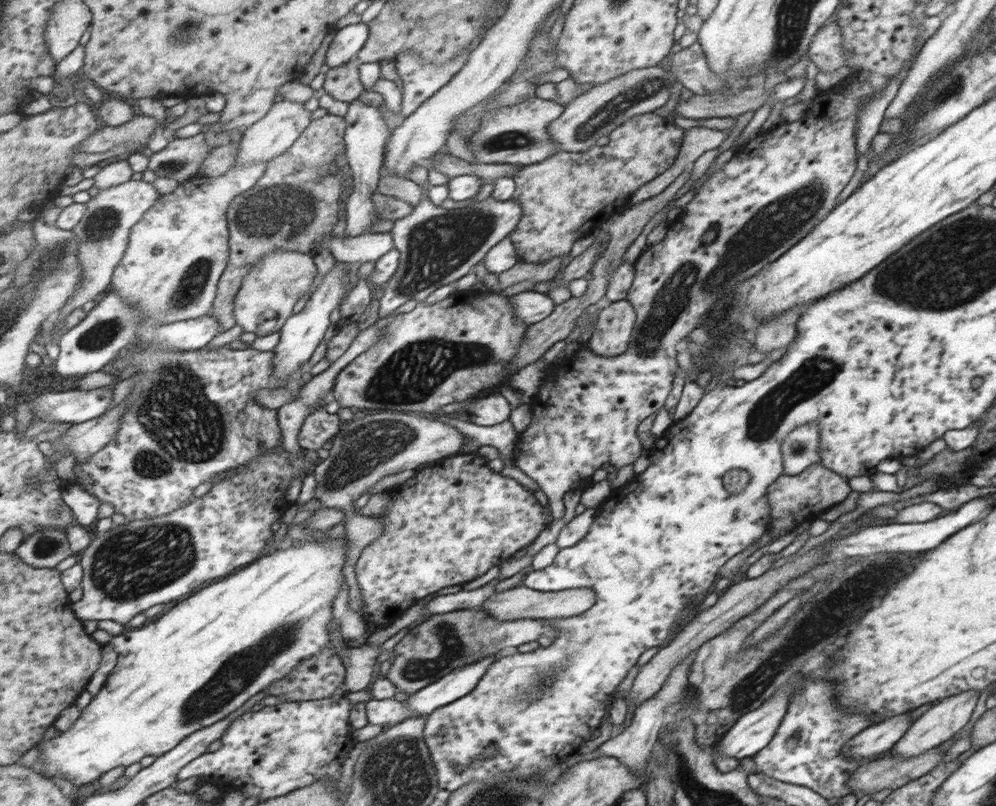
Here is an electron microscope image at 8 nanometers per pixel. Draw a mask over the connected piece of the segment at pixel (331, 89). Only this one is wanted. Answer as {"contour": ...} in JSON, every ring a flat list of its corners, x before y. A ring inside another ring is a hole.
{"contour":[[358,62,330,68,326,73,321,91,345,102,356,99,364,91,358,78]]}

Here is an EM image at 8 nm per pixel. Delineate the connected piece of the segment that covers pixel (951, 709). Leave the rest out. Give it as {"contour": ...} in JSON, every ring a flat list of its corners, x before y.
{"contour":[[965,690,935,703,929,710,917,717,905,730,905,734,893,743,892,754,895,756,917,756,934,749,939,742,949,740,957,730,961,730,967,724,969,716,975,708,975,702,977,702,977,693,977,690]]}

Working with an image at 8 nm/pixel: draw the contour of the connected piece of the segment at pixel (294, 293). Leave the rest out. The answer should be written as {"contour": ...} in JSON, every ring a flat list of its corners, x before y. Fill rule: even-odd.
{"contour":[[279,250,265,255,261,263,246,274,242,288,235,297,234,313,238,325,245,332,253,332,258,337,280,331,294,315,297,302,311,290,317,274,319,270,315,266,314,252]]}

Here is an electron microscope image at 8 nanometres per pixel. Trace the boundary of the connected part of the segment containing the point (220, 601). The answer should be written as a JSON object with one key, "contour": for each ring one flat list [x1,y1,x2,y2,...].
{"contour":[[319,531,316,539,307,539,291,545,286,549,280,548,274,553,264,554,259,560,252,562,250,565,243,567,241,572,233,574,231,578,225,578,185,602,177,604,171,612,159,618,159,622,149,624,145,628,133,629,128,633,121,633,119,636,112,635,108,644,115,647,118,652,118,666,115,667,107,683,99,691,96,697,92,697,90,703,83,709,79,720,67,732,59,731,52,740,41,742,39,748,42,751,42,758,35,767,37,771,43,773,47,778,61,778,69,780,77,788,84,785,94,784,108,770,118,768,118,766,131,766,135,762,141,762,145,756,161,756,170,750,173,750,178,744,181,744,185,738,189,738,193,732,199,732,202,728,207,728,215,722,231,714,233,710,239,710,249,698,255,694,266,690,272,684,282,681,294,672,298,666,305,661,309,661,316,654,321,653,327,645,330,644,330,624,335,620,334,603,335,599,343,591,343,583,346,582,344,568,347,564,347,537,333,538,331,532]]}

